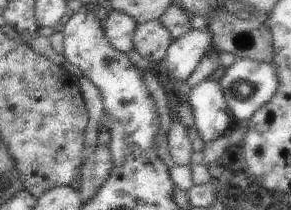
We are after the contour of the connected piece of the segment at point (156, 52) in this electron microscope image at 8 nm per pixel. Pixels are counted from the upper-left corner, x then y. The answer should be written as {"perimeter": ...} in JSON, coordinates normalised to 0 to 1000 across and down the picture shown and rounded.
{"perimeter":[[[543,95],[474,114],[457,167],[460,233],[526,314],[567,276],[595,195],[581,143]]]}

